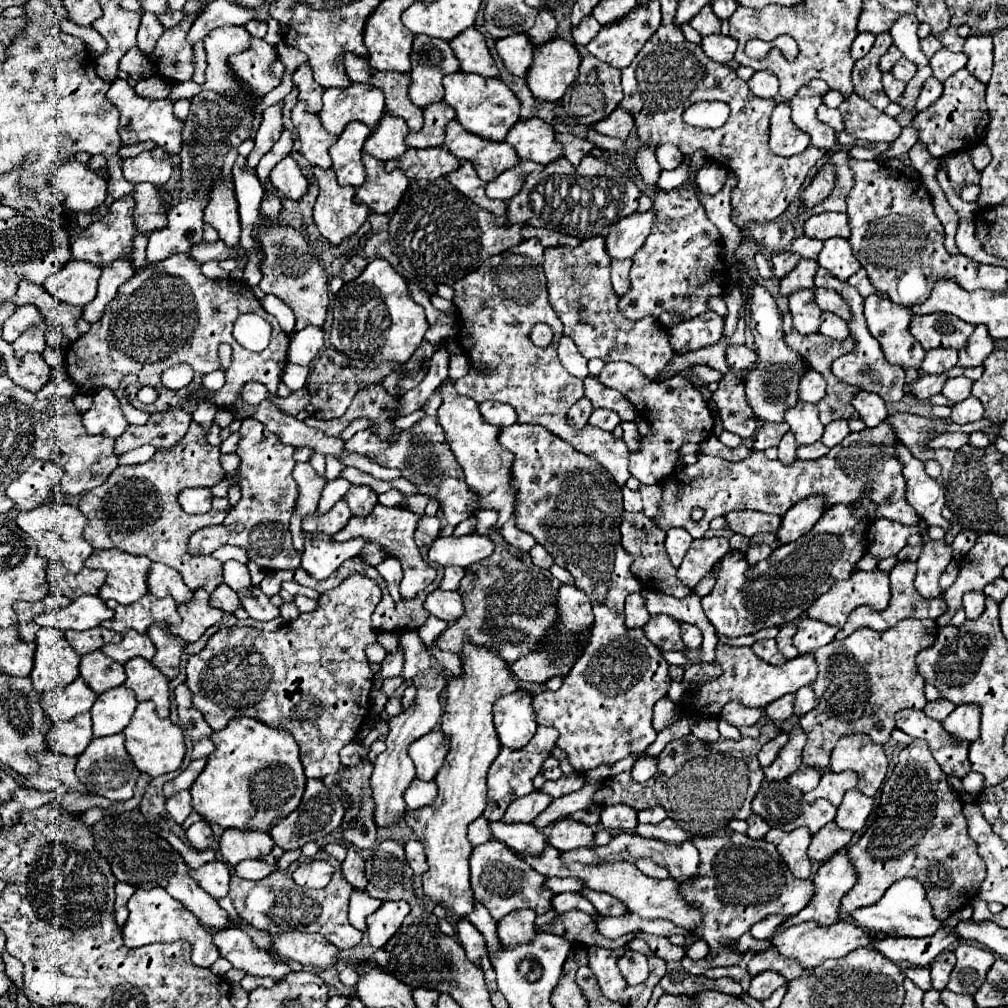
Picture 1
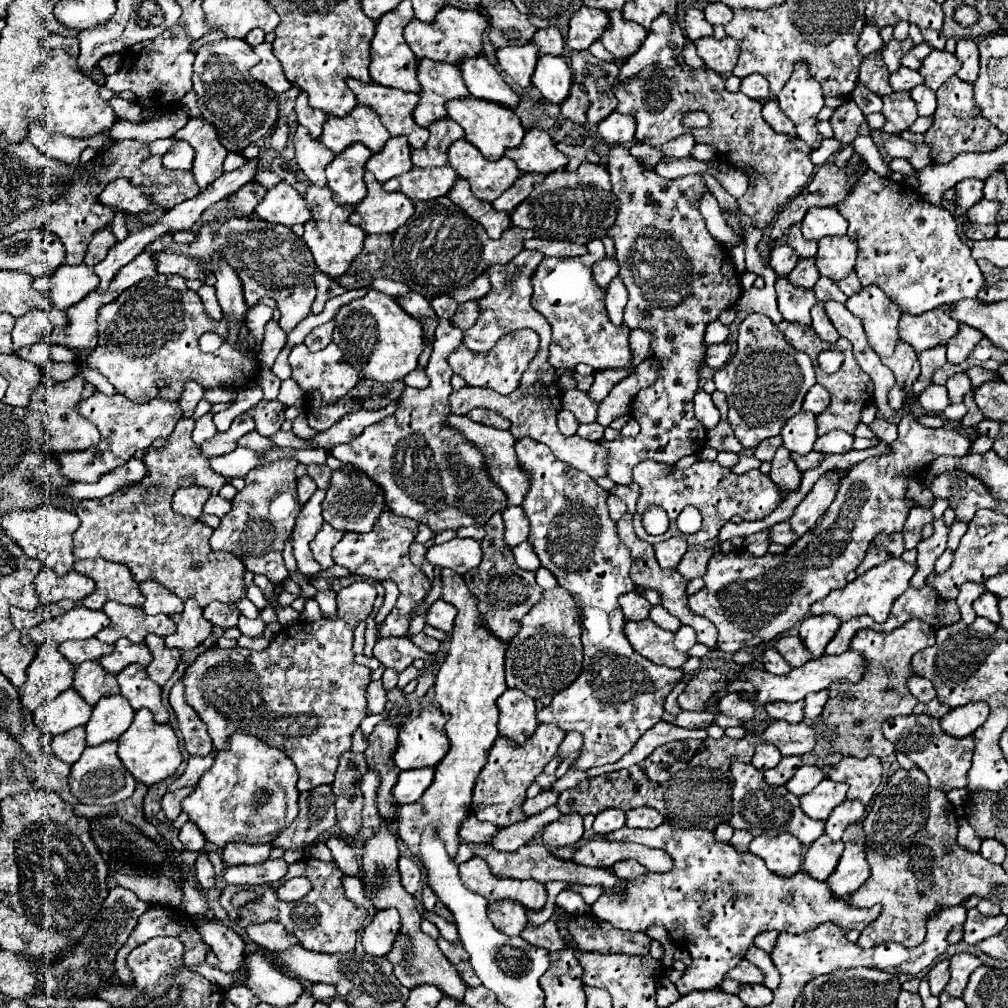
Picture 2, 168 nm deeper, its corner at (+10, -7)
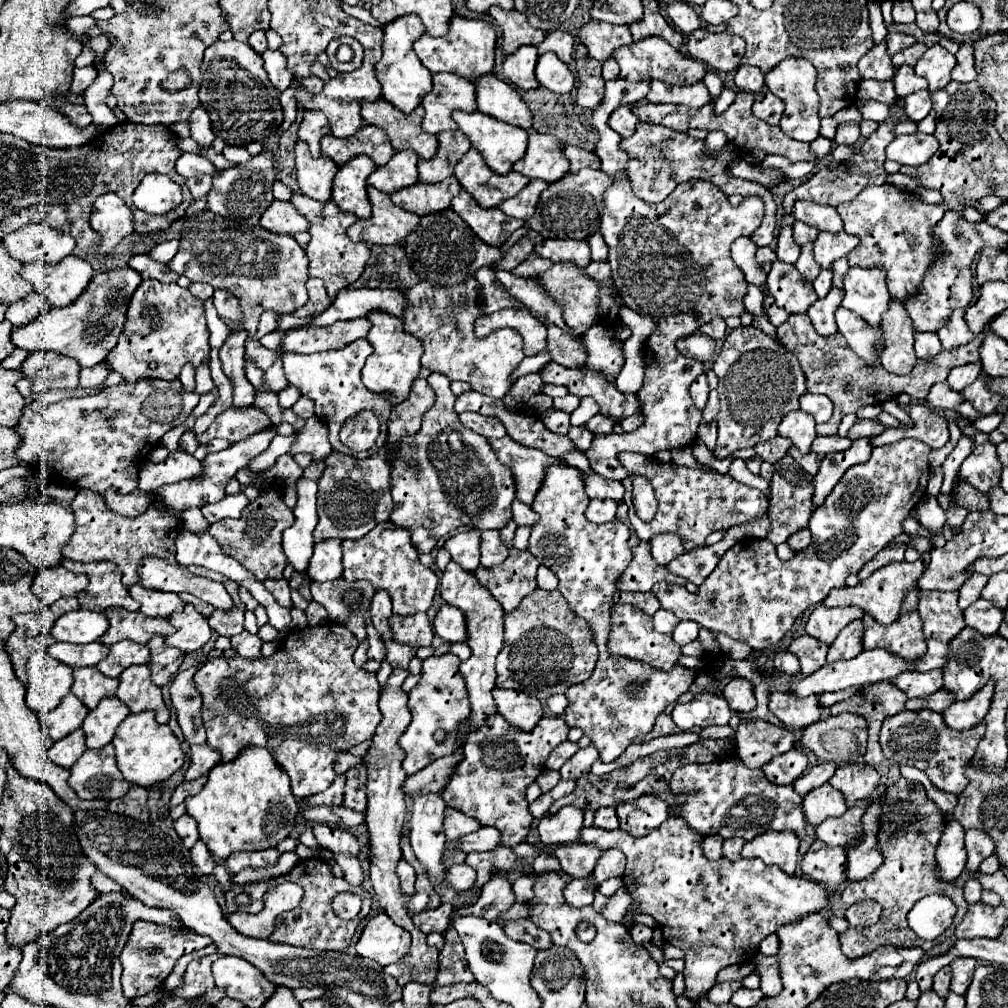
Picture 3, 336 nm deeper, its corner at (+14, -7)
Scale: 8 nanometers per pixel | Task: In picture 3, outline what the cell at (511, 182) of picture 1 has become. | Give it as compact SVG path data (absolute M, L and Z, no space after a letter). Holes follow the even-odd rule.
M532 179L520 193L516 193L516 197L510 197L508 201L502 201L498 205L498 209L504 211L510 217L526 221L528 217L532 217L532 213L536 209L536 203L538 203L538 197L546 187L548 187L548 183L544 183L540 179Z

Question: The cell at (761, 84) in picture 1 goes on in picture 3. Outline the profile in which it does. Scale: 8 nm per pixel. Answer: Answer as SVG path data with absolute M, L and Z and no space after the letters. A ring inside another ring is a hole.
M740 65L736 71L736 87L740 91L758 93L764 87L764 73L752 65Z

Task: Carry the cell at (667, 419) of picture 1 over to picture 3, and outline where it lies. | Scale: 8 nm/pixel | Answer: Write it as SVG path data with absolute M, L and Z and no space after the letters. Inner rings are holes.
M624 77L606 81L604 101L592 113L592 123L600 133L596 155L602 161L602 171L614 175L612 185L604 191L604 213L600 221L600 233L610 249L608 263L612 267L612 281L628 307L644 317L650 315L656 323L656 331L644 343L646 377L638 391L644 423L632 433L596 435L586 455L598 475L616 481L624 479L618 453L634 451L656 455L658 451L688 447L696 441L702 413L694 407L688 389L698 375L704 373L704 365L684 357L676 349L676 341L678 337L690 337L702 323L714 317L742 315L746 279L730 257L730 245L736 237L750 237L760 227L764 215L762 199L744 197L738 207L732 207L728 197L704 179L684 181L684 185L678 185L660 205L648 205L632 193L626 175L628 153L620 149L622 137L608 127L608 117L620 105L632 105L636 99L644 99L650 83L652 81L624 81Z

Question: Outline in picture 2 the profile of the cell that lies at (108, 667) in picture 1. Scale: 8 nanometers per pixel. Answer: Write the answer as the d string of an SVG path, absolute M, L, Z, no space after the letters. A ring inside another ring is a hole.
M86 661L80 667L76 667L74 675L74 689L84 697L88 705L96 705L102 697L118 695L120 687L116 681L116 675L102 669L98 661Z

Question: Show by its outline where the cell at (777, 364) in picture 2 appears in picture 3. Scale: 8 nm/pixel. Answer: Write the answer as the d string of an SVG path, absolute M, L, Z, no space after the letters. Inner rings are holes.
M754 325L732 329L712 371L720 379L718 395L722 405L718 413L718 445L714 449L714 457L718 459L726 459L736 449L754 447L760 441L776 437L780 421L786 413L798 409L798 399L806 393L806 377L796 355Z

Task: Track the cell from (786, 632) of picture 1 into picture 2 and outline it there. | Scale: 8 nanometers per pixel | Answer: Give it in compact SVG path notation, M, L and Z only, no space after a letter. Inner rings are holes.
M784 635L776 641L776 651L782 653L782 657L792 665L792 667L802 667L804 663L812 661L812 653L804 647L802 639L800 637L790 637L790 635Z

